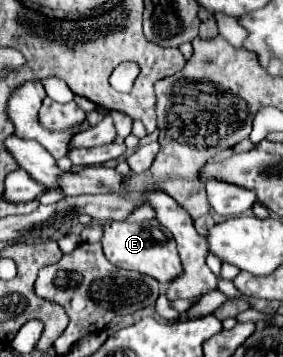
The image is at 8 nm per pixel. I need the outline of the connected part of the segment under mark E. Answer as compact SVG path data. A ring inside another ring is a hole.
M157 219L147 221L147 223L129 223L129 221L119 221L119 223L105 223L103 225L103 239L101 239L105 257L115 265L115 267L125 267L131 271L139 271L143 275L155 277L159 283L167 283L181 271L181 261L173 243L173 235L159 225Z

